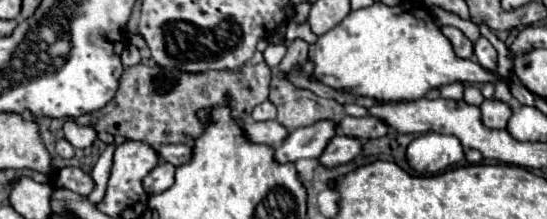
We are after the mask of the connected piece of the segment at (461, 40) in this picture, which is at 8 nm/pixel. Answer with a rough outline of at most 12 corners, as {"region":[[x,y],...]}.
{"region":[[443,26],[459,58],[473,58],[473,42],[453,26]]}

